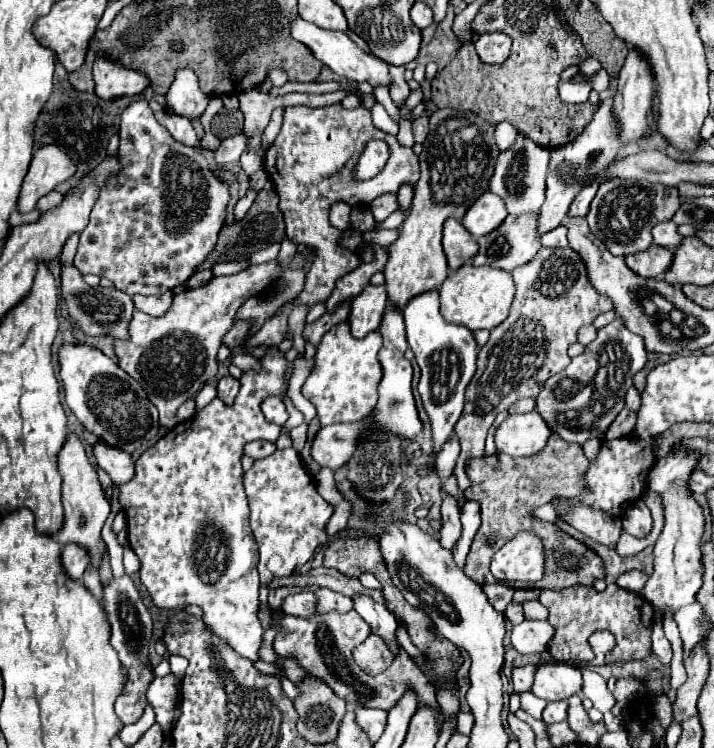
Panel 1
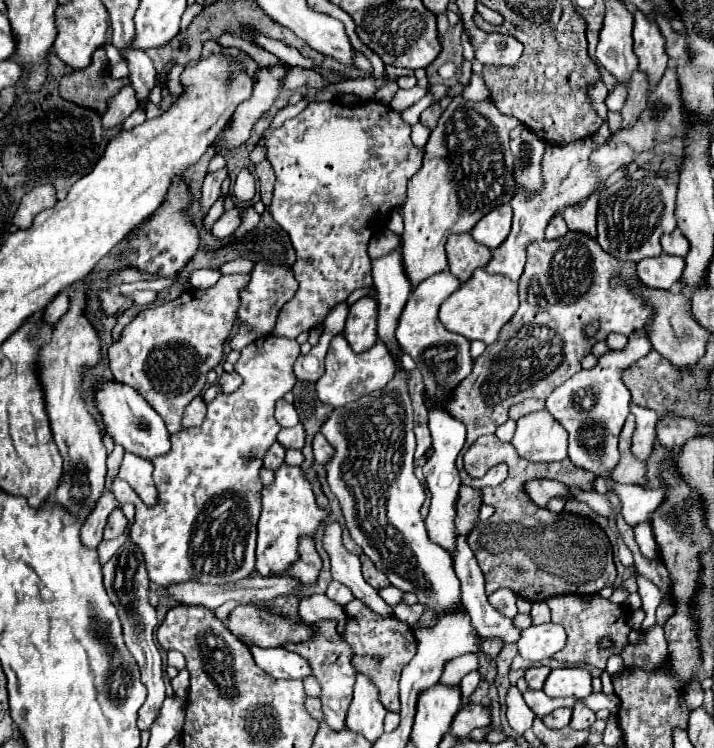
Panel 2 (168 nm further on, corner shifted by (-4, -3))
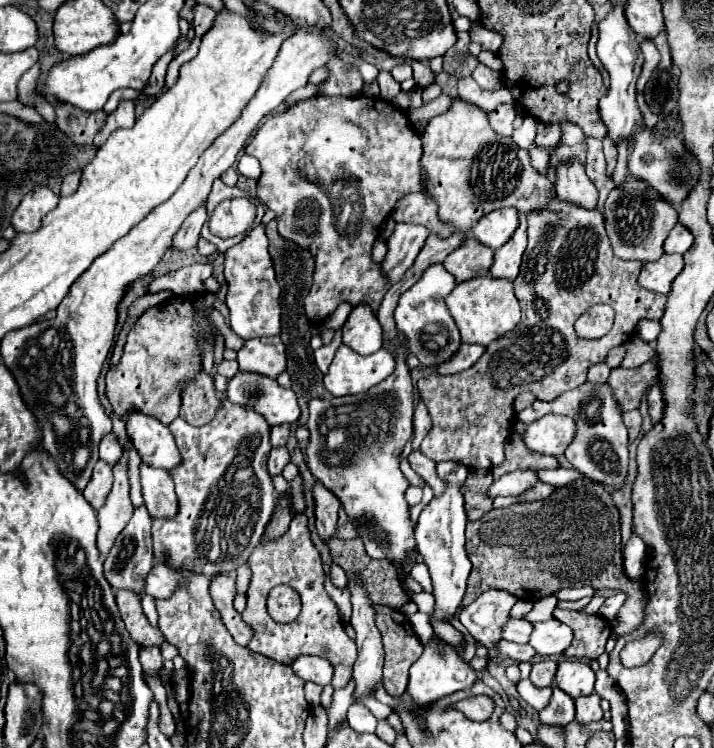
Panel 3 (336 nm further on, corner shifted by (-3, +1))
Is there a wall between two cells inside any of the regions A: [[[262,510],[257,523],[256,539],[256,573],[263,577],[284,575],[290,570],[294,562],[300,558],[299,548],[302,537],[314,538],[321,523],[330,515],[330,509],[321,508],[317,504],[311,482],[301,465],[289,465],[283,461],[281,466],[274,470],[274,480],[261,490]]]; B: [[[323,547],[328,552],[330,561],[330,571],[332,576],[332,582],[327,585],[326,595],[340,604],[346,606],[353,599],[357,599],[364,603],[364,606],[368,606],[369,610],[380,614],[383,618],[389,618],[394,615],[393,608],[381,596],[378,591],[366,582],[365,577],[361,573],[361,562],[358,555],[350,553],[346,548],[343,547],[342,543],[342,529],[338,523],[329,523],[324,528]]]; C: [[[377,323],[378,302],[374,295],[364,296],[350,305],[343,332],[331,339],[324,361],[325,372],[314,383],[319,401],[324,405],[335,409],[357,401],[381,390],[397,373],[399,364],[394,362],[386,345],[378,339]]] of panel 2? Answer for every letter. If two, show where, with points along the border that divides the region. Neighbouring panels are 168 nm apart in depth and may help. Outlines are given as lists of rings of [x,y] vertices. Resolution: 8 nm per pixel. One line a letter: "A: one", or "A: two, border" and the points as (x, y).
A: one
B: two, border (332, 580), (335, 579), (342, 583), (354, 598)
C: two, border (342, 333), (348, 344), (357, 352), (371, 347), (378, 339)

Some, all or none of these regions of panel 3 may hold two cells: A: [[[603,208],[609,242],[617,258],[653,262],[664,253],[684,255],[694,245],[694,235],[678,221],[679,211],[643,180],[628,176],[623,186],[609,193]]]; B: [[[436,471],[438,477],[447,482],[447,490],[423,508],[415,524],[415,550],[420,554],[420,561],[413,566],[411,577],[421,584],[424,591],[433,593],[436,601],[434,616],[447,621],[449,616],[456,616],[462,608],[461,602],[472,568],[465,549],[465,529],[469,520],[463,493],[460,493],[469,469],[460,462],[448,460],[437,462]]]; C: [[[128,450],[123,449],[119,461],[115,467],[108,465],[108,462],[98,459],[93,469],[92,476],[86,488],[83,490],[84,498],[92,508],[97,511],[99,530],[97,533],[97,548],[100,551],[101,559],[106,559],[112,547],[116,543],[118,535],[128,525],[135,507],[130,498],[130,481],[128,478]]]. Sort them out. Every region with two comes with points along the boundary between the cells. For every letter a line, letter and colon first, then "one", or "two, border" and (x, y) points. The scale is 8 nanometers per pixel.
A: two, border (678, 222), (664, 239), (662, 244), (664, 252)
B: two, border (420, 560), (427, 567), (433, 592)
C: two, border (113, 467), (111, 487), (97, 511)

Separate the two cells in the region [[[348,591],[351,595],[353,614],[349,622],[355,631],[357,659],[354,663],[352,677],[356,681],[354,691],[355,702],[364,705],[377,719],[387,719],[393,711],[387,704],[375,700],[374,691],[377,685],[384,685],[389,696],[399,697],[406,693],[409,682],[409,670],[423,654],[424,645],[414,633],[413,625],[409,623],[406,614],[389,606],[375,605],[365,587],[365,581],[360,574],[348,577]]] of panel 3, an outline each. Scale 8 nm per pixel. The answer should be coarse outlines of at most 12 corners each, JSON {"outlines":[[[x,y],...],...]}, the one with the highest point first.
{"outlines":[[[360,574],[348,577],[357,659],[355,702],[377,719],[393,711],[375,700],[385,654],[377,610]],[[377,605],[385,660],[381,685],[406,693],[424,645],[406,614]]]}

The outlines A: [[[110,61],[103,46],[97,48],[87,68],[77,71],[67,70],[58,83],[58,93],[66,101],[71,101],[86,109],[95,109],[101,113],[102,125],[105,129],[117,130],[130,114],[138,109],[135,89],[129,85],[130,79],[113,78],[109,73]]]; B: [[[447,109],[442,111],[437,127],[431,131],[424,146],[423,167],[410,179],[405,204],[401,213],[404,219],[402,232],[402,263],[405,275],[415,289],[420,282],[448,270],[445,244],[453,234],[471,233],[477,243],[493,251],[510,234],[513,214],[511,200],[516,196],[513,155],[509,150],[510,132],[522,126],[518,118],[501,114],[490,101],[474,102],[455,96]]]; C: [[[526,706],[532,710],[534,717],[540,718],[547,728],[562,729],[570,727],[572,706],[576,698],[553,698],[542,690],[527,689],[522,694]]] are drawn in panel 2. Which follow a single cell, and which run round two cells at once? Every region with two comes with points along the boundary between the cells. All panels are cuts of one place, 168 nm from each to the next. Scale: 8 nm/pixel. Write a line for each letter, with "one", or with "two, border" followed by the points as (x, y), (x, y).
A: two, border (128, 84), (123, 85), (105, 102), (105, 111), (101, 114)
B: two, border (509, 204), (504, 203), (491, 209), (470, 232)
C: two, border (571, 708), (560, 705), (547, 713), (542, 719)

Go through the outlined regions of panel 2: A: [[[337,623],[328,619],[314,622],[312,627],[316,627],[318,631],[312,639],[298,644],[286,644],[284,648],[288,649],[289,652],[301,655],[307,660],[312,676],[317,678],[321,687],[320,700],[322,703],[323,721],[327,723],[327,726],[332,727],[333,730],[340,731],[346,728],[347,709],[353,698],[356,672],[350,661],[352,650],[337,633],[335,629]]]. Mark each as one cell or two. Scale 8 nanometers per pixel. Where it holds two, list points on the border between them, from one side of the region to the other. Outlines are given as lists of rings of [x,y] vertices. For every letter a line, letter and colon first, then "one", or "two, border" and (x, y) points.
A: one

